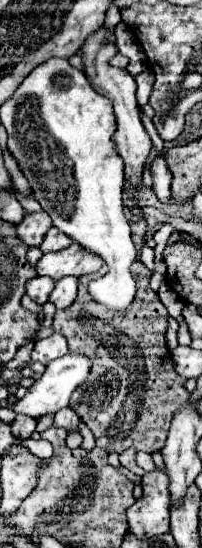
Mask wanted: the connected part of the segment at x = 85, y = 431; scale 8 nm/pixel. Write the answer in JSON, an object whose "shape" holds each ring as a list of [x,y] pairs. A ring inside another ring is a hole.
{"shape":[[[80,420],[79,432],[83,437],[81,447],[85,450],[92,450],[96,446],[95,438],[90,429],[86,426],[86,424],[84,424],[82,420]]]}

